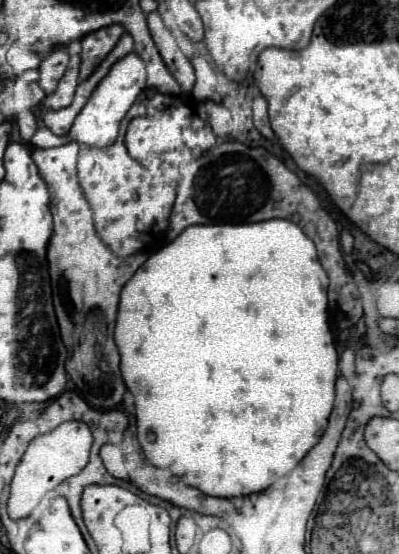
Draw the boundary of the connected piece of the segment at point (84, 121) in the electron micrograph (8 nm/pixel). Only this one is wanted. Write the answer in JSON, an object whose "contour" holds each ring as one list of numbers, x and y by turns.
{"contour":[[134,51,130,55,124,55,122,59,118,59,114,63,114,67,110,67,108,75,96,85,90,99,78,113,68,135,58,137,58,135,50,133,50,129,40,127,32,137,32,145,46,149,46,147,56,147,56,145,62,145,68,141,78,141,88,147,108,147,118,137,118,127,120,127,122,117,132,107,136,97,146,88,146,78,146,65,142,63,142,59,138,59,138,55,134,55]]}

